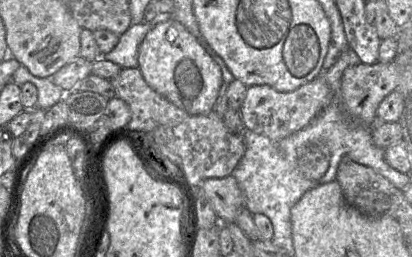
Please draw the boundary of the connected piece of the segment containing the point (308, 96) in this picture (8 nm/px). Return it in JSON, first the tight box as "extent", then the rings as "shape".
{"extent":[240,74,332,141],"shape":[[[322,74],[287,93],[268,85],[254,85],[247,88],[240,113],[247,130],[278,141],[308,126],[330,103],[331,98],[332,90]]]}

